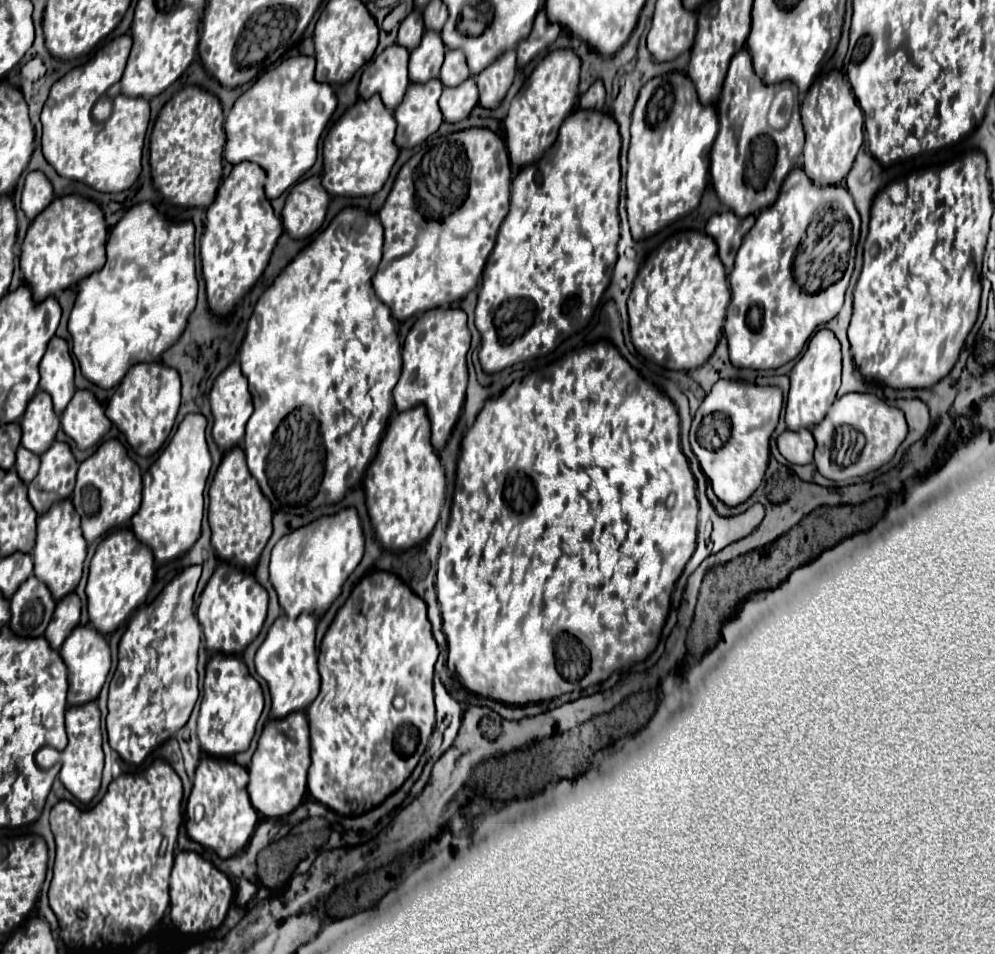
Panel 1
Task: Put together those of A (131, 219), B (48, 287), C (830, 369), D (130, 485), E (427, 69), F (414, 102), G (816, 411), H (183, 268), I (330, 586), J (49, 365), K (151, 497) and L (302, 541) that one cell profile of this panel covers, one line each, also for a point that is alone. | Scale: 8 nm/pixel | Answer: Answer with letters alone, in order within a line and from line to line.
A H
B
C G
D
E
F
I L
J
K

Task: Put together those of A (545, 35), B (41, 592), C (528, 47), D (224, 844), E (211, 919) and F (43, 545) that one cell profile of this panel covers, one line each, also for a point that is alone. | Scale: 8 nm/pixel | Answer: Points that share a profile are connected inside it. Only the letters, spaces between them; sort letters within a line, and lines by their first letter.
A C
B
D
E
F

